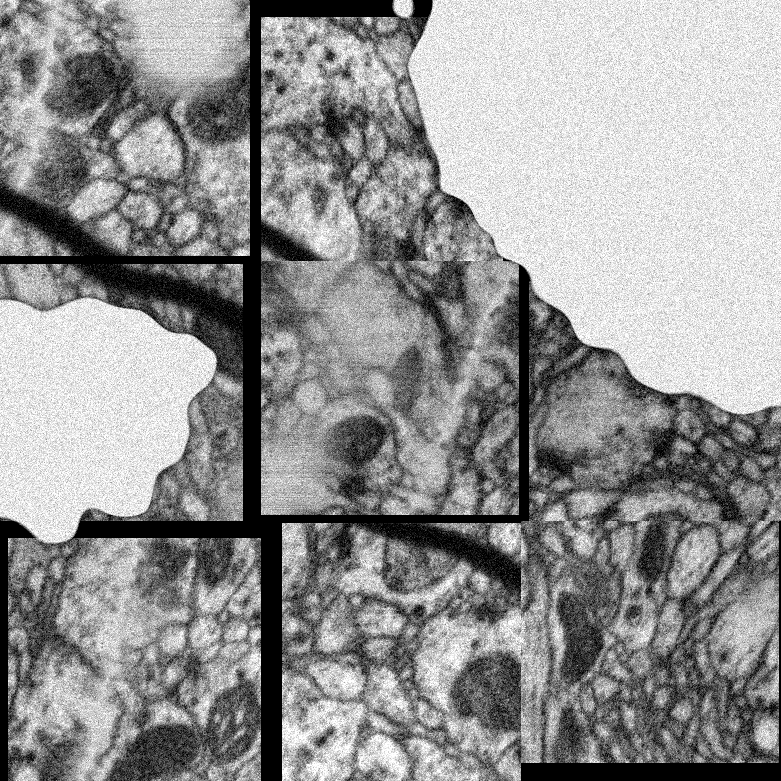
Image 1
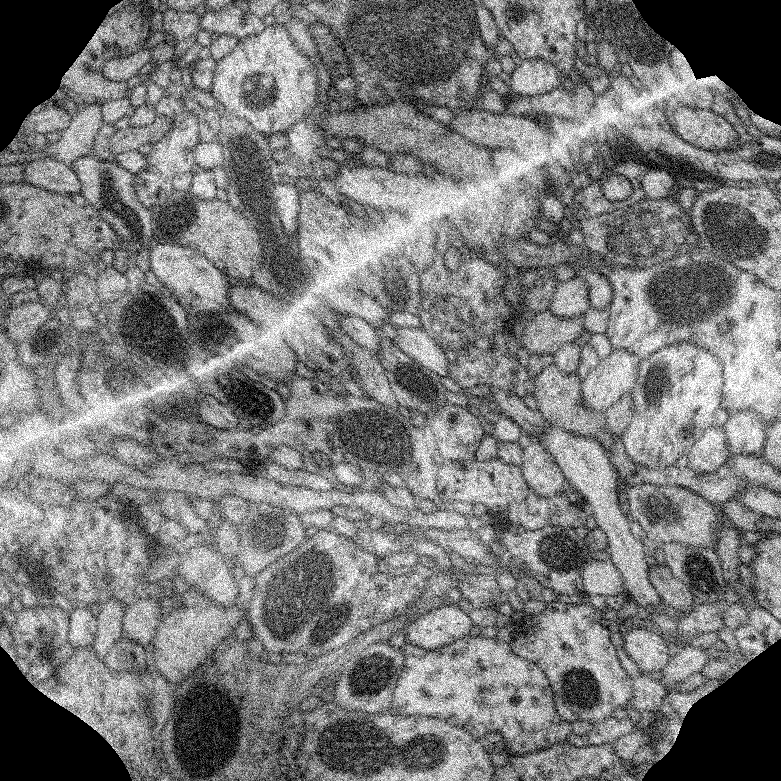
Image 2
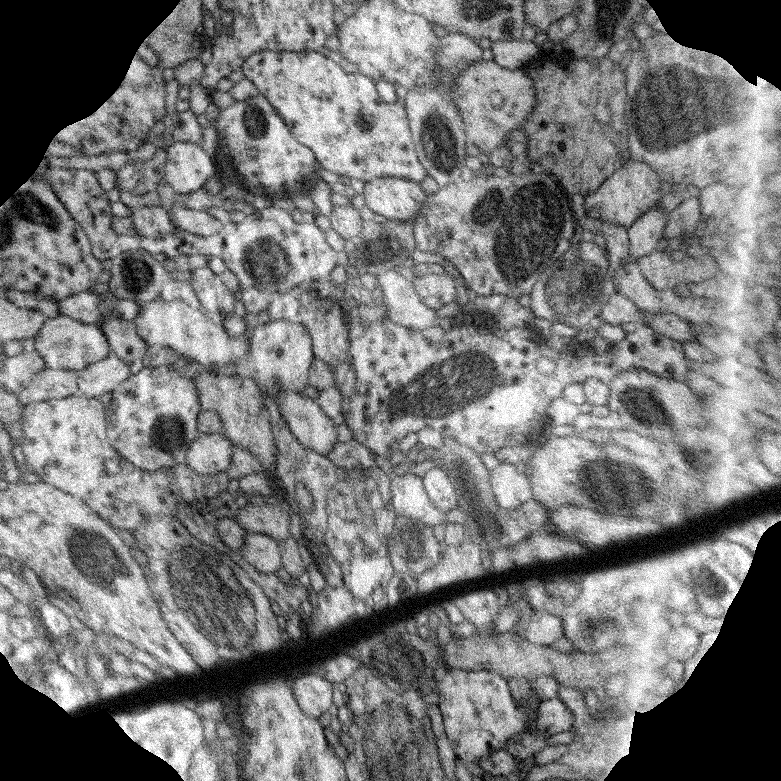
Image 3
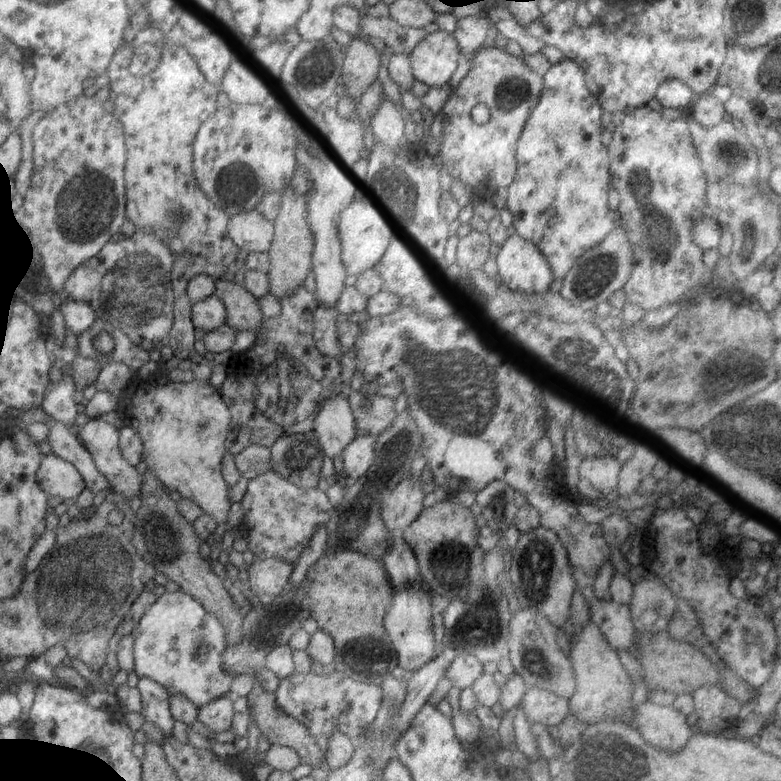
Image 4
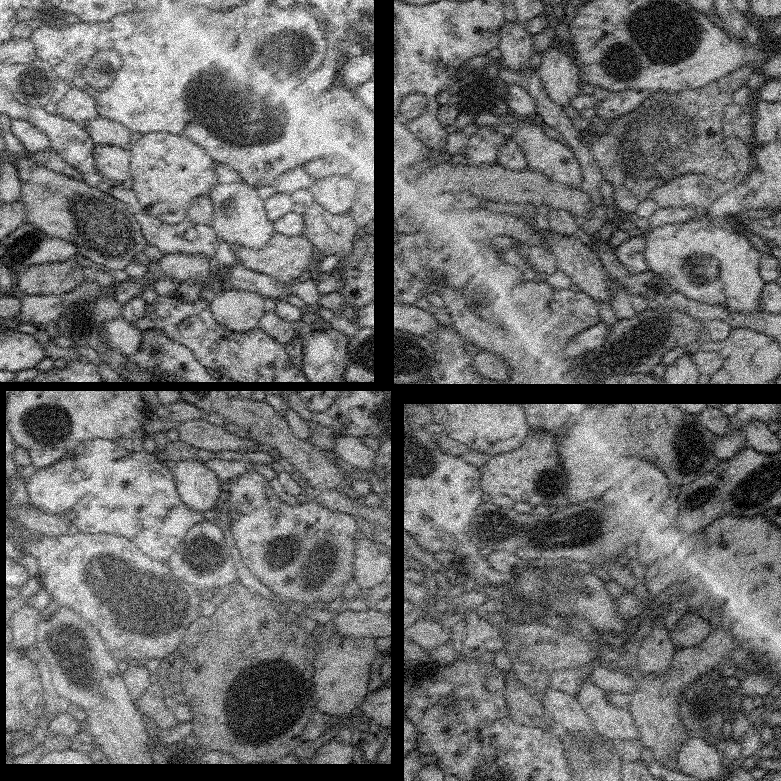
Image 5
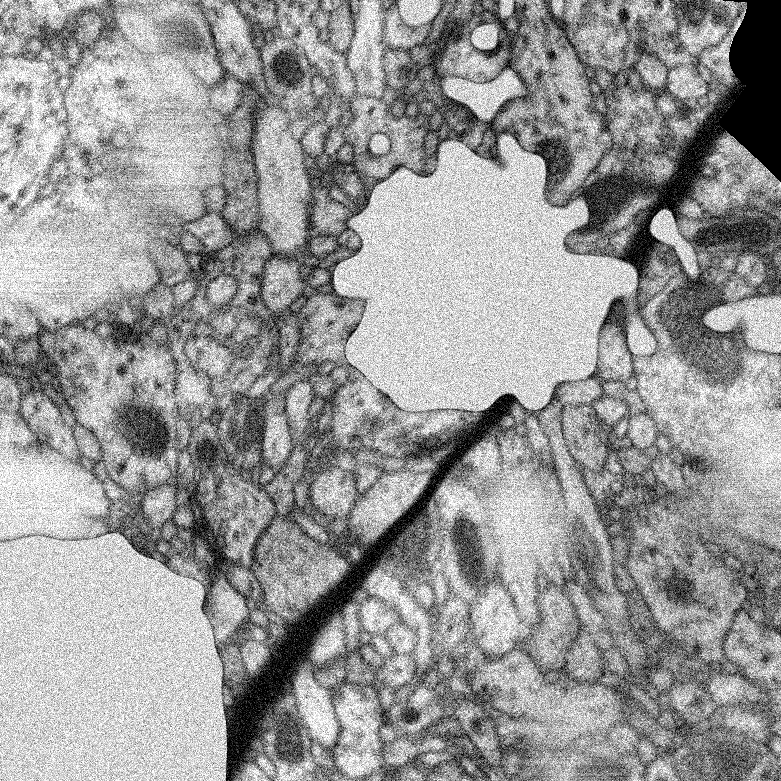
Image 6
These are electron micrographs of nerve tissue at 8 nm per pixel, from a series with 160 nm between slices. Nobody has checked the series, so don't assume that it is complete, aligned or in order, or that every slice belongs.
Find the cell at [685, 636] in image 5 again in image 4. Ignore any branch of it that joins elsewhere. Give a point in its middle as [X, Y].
[543, 708]

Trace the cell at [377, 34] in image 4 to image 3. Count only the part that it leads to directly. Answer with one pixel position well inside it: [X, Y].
[154, 170]

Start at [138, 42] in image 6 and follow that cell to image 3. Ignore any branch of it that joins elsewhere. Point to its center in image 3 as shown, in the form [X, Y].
[49, 384]

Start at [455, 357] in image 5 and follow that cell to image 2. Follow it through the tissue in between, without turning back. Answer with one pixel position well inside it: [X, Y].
[309, 339]

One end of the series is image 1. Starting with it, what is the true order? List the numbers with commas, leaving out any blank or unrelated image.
1, 6, 3, 4, 2, 5

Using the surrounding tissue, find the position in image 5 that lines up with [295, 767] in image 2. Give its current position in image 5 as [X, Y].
[174, 659]

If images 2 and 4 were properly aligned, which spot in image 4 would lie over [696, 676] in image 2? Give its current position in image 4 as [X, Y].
[427, 4]

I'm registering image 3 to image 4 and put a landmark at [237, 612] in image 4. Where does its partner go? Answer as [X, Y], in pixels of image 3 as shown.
[488, 647]

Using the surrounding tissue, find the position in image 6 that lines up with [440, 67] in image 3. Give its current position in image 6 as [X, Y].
[649, 182]

